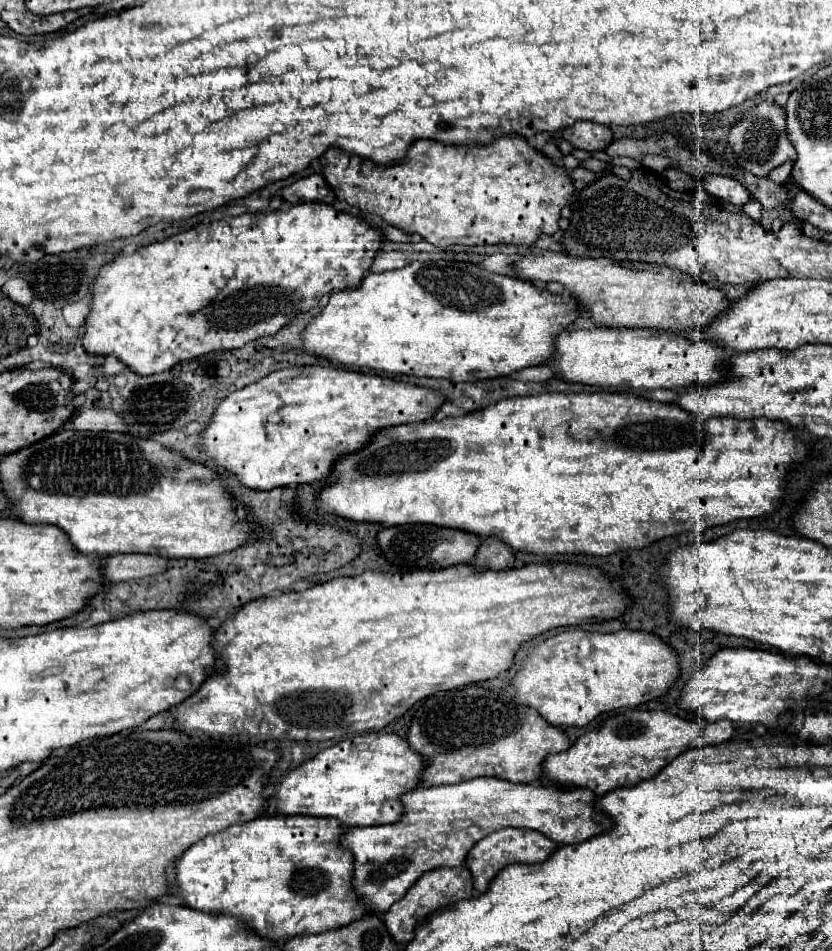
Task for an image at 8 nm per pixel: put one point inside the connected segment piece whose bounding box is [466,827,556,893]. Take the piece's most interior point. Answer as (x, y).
(509, 845)

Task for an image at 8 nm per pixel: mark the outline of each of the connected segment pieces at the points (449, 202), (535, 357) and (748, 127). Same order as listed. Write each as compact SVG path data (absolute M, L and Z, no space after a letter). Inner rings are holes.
M508 135L508 137L500 137L490 145L462 145L462 147L454 147L454 145L442 145L438 141L430 141L430 139L420 139L414 141L408 149L408 153L404 155L404 159L400 159L400 163L392 163L392 165L376 165L368 159L360 159L356 155L348 155L340 149L328 149L322 157L320 157L320 165L322 165L322 175L324 179L328 179L328 185L332 187L332 191L336 193L338 199L346 201L352 207L358 207L362 213L372 213L378 215L382 221L386 221L392 227L398 227L400 231L406 233L416 233L420 235L424 241L434 243L440 249L446 249L450 245L492 245L492 243L512 243L512 245L532 245L542 233L546 235L554 235L558 231L558 219L560 219L560 211L564 205L570 203L570 197L574 193L574 185L572 179L564 173L562 167L556 167L548 157L544 157L542 153L538 153L536 149L532 149L524 137L516 137L516 135Z
M412 261L402 269L384 271L384 273L368 273L360 281L360 285L354 287L354 289L344 289L344 291L330 293L328 303L320 309L320 313L300 333L300 341L302 341L302 351L304 353L314 355L314 357L324 357L332 365L344 367L344 369L358 369L358 371L370 369L370 371L384 373L384 375L444 377L444 379L450 379L450 381L482 381L482 379L494 379L494 377L500 377L500 375L508 375L508 373L514 373L514 371L524 369L524 367L546 363L554 353L552 337L556 337L562 329L566 329L576 319L576 315L578 315L578 305L574 301L564 303L564 299L560 295L550 295L548 291L538 289L530 281L522 281L522 279L508 277L508 275L488 273L480 267L476 267L474 263L456 263L456 261L420 263L420 261Z
M760 103L746 111L746 115L732 127L728 137L730 151L738 159L738 167L754 173L756 177L766 177L774 167L780 167L788 159L796 159L796 149L786 137L786 119L778 105Z

